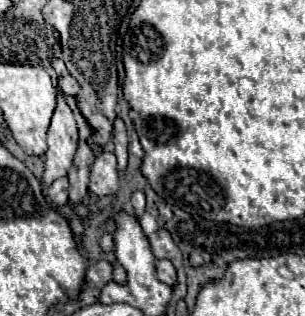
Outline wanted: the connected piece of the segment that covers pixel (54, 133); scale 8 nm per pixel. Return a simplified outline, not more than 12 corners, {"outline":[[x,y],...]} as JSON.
{"outline":[[58,90],[42,182],[68,176],[78,150],[74,114]]}

